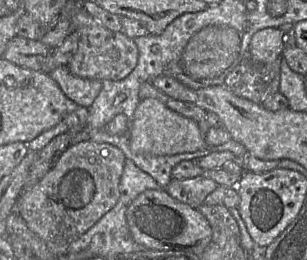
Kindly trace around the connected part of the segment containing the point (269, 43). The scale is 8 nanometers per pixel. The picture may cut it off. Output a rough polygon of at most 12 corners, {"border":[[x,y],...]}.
{"border":[[279,28],[251,38],[248,59],[270,63],[282,56]]}

